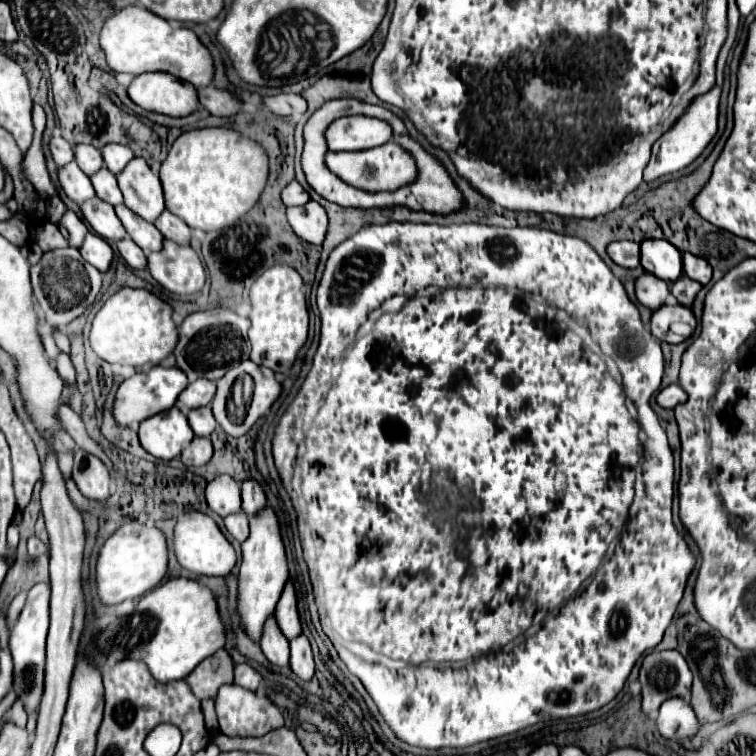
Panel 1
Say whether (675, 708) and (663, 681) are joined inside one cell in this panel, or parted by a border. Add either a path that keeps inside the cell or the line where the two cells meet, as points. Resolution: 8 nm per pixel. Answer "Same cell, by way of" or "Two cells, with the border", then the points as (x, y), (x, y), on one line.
Two cells, with the border (654, 718), (657, 716), (659, 708), (662, 706), (662, 703), (667, 702), (668, 699), (684, 698), (685, 700), (689, 700)

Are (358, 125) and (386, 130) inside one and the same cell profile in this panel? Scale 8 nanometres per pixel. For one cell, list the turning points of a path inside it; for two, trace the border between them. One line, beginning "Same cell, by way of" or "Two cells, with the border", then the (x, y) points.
Same cell, by way of (372, 130)

